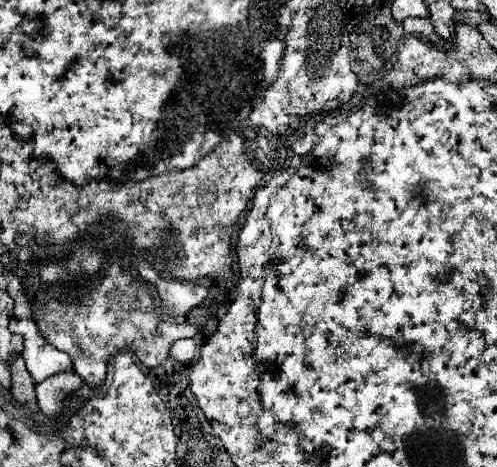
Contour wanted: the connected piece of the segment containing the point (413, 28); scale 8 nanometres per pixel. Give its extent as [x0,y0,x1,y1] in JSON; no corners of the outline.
[403,16,443,44]

